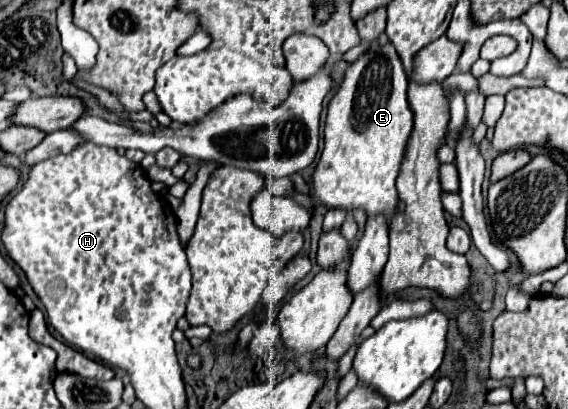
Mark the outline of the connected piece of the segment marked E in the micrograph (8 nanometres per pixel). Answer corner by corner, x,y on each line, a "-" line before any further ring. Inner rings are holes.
372,42
368,50
346,68
344,78
328,104
328,118
324,130
326,144
322,158
314,170
314,190
316,196
322,200
322,204
326,204
328,208
342,206
348,212
352,208
362,206
368,212
368,216
376,216
376,214
386,214
388,218
394,216
396,208
400,206
394,182
400,172
404,148
412,130
412,110
408,108
406,90
408,90
408,78
390,42
386,42
384,46

